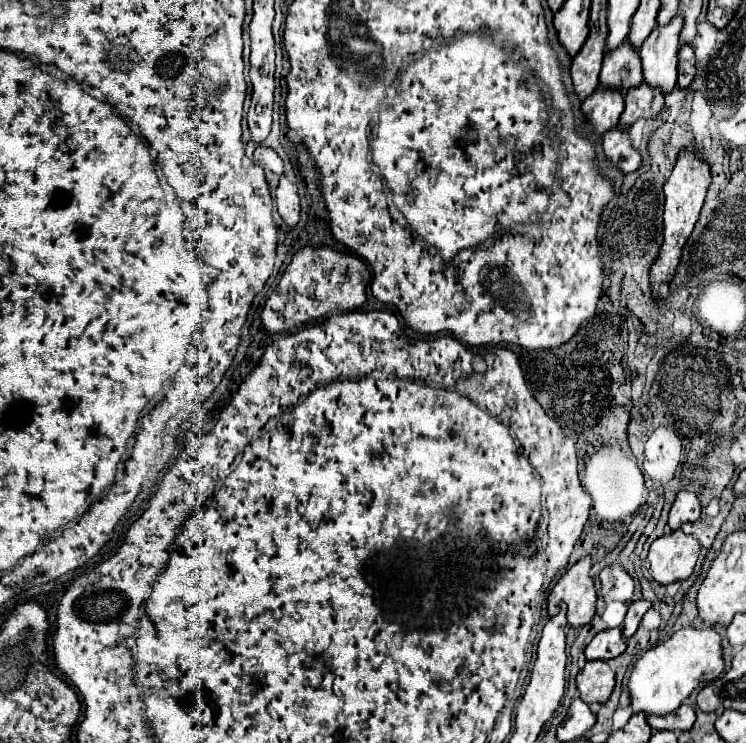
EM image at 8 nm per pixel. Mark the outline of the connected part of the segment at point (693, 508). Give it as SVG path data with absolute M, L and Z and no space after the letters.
M680 490L676 494L676 500L670 508L670 516L668 516L668 526L672 530L678 530L684 522L696 522L700 518L700 500L694 492L688 490Z

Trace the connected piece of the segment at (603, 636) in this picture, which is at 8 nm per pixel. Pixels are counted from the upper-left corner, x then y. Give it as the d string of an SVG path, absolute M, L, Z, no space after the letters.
M610 628L610 630L604 630L604 632L598 632L592 642L588 644L586 648L586 658L588 660L610 660L610 658L616 658L620 656L622 652L626 650L626 642L622 638L622 632L620 628Z

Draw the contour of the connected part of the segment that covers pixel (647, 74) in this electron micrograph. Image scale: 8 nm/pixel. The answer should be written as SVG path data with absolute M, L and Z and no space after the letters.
M676 14L666 26L656 26L640 46L644 82L662 88L666 94L676 86L682 20L682 14Z

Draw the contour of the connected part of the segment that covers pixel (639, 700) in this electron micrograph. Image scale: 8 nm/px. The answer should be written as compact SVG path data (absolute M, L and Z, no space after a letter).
M686 626L672 634L670 640L650 648L642 654L642 658L634 664L630 676L630 704L634 712L646 714L670 714L674 712L684 698L692 694L702 682L712 682L720 678L724 670L722 658L722 636L714 628L694 628Z

